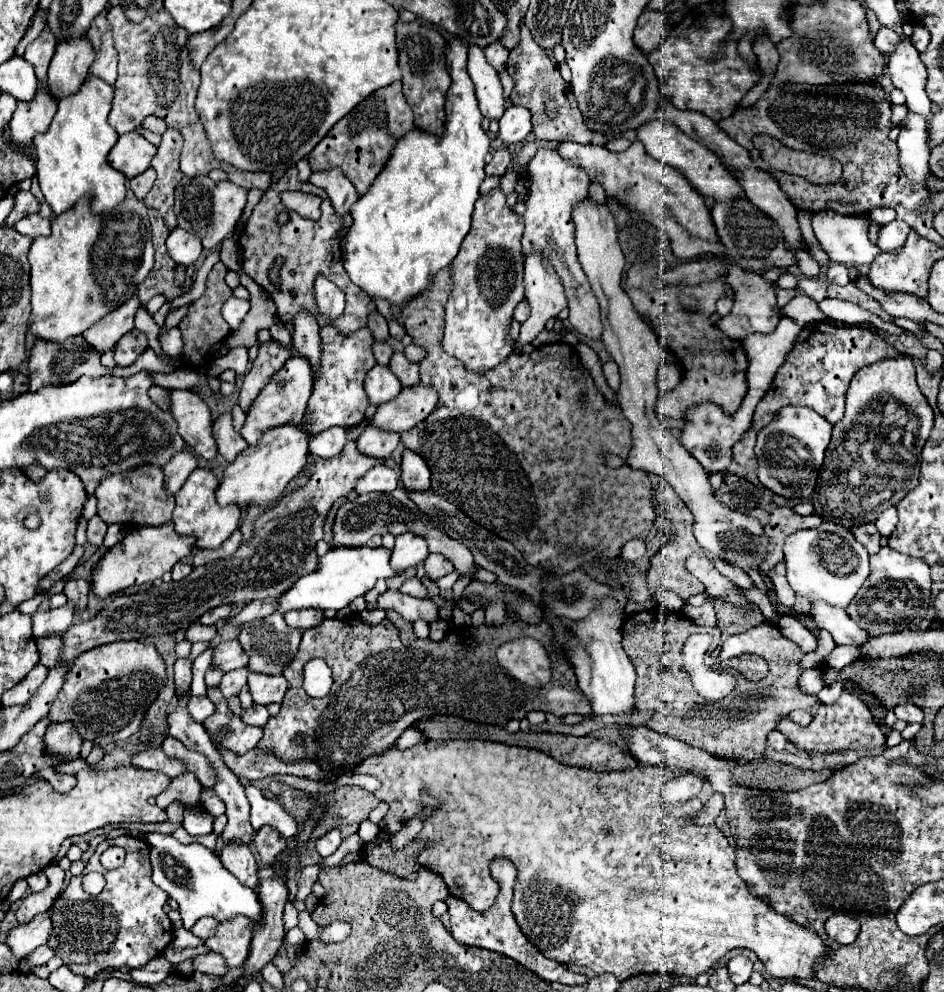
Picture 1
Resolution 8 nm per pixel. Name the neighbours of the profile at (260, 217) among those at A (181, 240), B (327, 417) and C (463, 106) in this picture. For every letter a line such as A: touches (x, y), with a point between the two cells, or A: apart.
A: apart
B: touches (346, 334)
C: touches (344, 267)

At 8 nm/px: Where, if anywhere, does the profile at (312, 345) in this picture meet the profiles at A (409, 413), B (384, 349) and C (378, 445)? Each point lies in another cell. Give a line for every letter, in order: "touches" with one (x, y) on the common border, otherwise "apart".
A: apart
B: apart
C: apart

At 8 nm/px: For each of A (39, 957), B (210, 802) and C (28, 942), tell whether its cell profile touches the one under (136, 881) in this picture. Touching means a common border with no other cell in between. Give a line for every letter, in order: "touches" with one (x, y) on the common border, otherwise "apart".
A: touches (51, 947)
B: apart
C: touches (53, 926)

